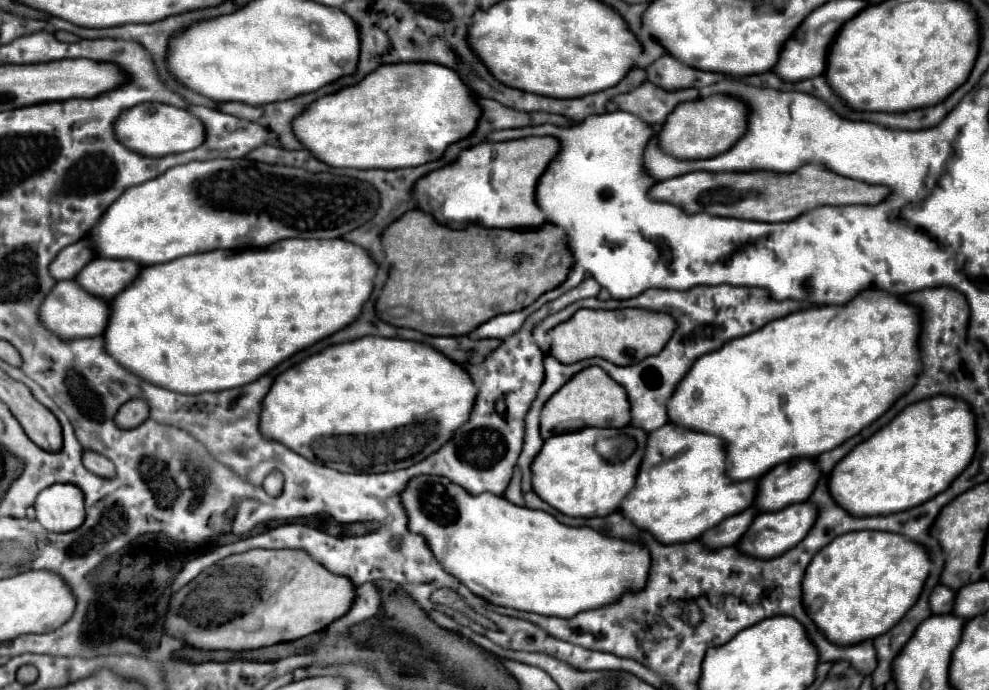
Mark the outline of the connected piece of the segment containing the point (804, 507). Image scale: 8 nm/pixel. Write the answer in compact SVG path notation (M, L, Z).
M801 502L801 504L787 506L785 510L759 514L755 518L755 522L751 524L749 532L743 536L743 540L737 546L741 546L741 550L745 554L755 556L755 558L775 558L777 554L797 546L797 542L801 542L801 538L805 538L805 534L813 528L813 522L817 520L817 514L819 514L819 508L811 502Z

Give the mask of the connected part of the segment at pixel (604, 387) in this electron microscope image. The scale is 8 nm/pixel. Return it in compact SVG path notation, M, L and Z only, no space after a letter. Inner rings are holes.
M591 366L575 374L553 398L541 414L541 438L547 440L559 432L571 432L585 427L621 428L631 422L631 404L623 386L619 386L603 368Z

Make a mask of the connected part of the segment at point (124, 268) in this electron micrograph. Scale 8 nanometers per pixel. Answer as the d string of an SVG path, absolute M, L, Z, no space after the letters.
M95 258L77 274L75 280L89 294L111 300L121 290L125 290L125 286L129 286L139 272L141 272L141 264L129 262L129 260Z

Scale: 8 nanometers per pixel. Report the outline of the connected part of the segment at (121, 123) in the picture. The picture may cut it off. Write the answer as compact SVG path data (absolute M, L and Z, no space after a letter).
M141 104L125 114L115 124L115 132L121 144L131 148L133 152L139 152L143 156L167 156L167 154L179 154L193 150L205 142L205 126L197 116L191 116L183 108L175 108L169 104Z

